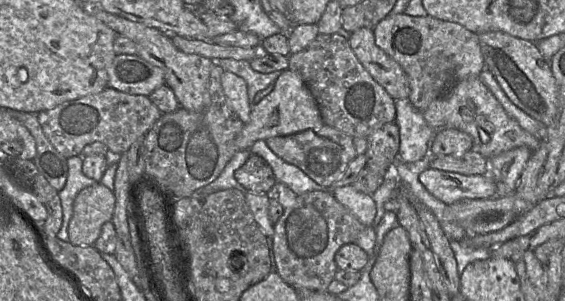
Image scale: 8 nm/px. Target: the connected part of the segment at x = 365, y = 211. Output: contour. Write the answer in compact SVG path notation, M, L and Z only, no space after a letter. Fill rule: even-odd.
M353 185L333 190L334 198L345 206L366 227L373 226L376 206L372 197L357 191Z

